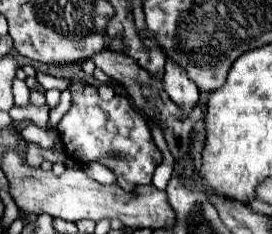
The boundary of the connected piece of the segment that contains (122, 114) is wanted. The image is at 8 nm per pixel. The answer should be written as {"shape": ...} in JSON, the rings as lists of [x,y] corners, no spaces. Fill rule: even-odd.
{"shape":[[[73,79],[69,91],[73,95],[73,105],[57,123],[57,133],[65,153],[79,163],[99,161],[101,165],[109,167],[115,173],[119,187],[127,191],[139,185],[149,185],[155,167],[161,163],[161,153],[151,139],[143,115],[123,95],[115,95],[111,101],[103,101],[97,95],[97,89],[83,83],[81,79]],[[111,151],[119,151],[121,157],[111,157]]]}

